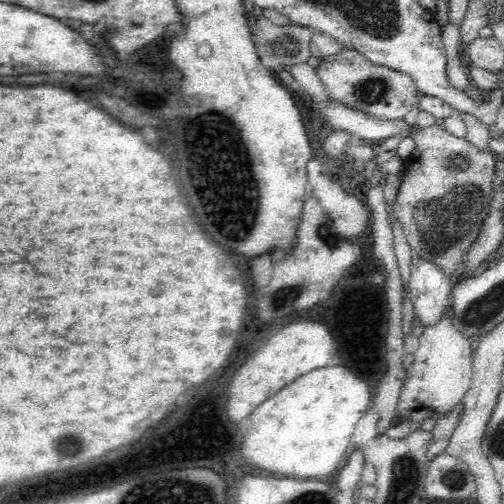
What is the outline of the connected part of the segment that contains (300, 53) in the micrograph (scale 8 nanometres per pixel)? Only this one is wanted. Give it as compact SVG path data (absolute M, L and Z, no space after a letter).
M264 15L255 18L254 23L252 35L260 56L277 56L285 65L307 62L312 58L310 42L313 32L310 28L293 23L278 25Z

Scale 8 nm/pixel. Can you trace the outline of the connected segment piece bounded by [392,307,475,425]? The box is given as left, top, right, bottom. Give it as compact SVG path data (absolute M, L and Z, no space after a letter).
M449 307L446 308L446 312L438 317L435 323L426 325L417 339L419 340L419 347L414 352L414 363L408 367L392 424L403 420L409 420L414 425L432 424L453 406L461 402L462 397L471 385L475 342L466 337L464 332L458 331L458 327L454 325Z

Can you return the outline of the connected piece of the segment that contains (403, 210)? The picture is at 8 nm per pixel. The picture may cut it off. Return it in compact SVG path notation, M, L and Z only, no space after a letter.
M416 124L409 137L415 142L415 149L403 159L403 177L395 201L393 212L403 228L411 252L438 265L451 277L460 271L468 250L482 232L482 222L489 213L493 172L496 166L493 154L482 154L475 146L462 138L456 138L437 125L421 127Z

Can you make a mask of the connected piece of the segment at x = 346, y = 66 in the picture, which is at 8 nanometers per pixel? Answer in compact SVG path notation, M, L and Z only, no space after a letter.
M347 48L326 57L316 70L333 102L342 102L376 118L396 121L419 105L420 92L408 74L386 66L377 66L356 49Z

